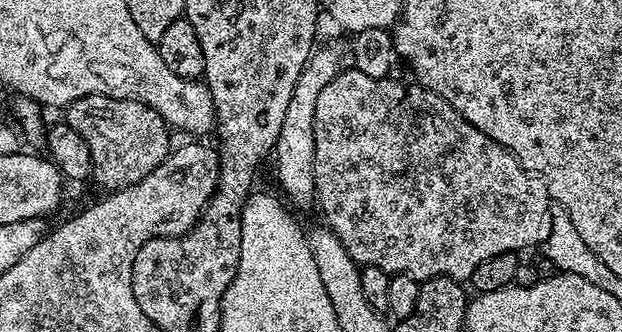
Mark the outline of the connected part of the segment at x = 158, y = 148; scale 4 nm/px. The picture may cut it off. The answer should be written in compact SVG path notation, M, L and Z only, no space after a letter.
M100 94L86 95L67 106L66 113L67 125L74 127L74 131L86 139L86 147L90 147L91 180L97 181L104 191L125 189L146 179L154 167L168 158L170 126L146 103Z

